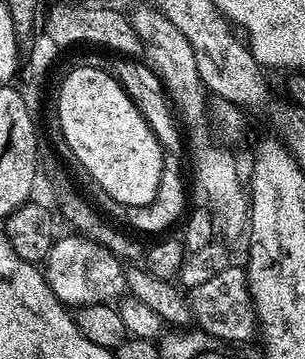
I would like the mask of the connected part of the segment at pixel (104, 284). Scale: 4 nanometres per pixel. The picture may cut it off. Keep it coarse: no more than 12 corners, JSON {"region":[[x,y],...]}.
{"region":[[81,235],[58,237],[43,263],[69,308],[110,305],[125,266]]}

